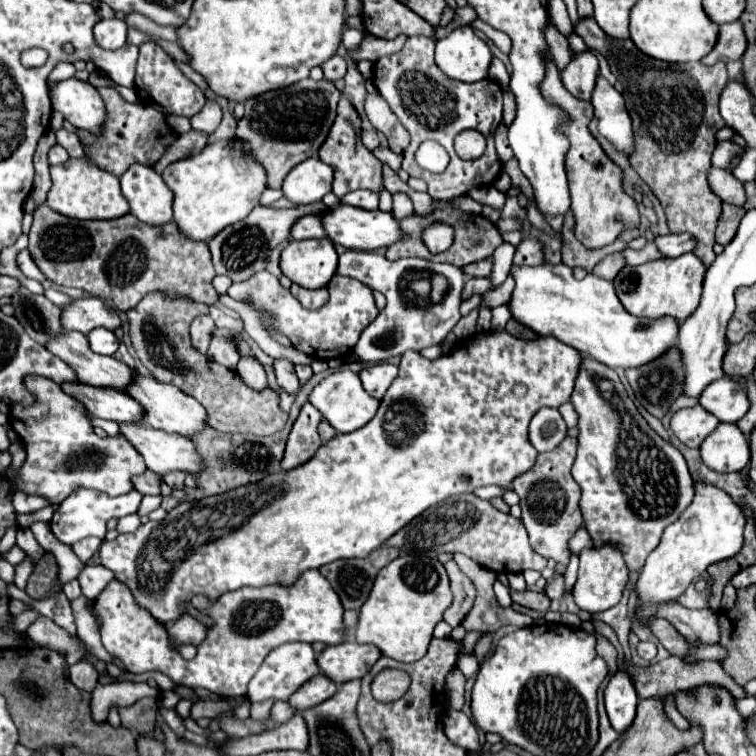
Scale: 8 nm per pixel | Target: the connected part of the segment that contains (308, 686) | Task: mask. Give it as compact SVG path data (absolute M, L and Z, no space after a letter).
M323 673L315 675L313 679L305 681L291 697L289 697L289 703L297 709L297 711L303 711L303 709L309 709L309 707L315 707L319 703L323 703L325 699L333 697L337 693L337 685Z

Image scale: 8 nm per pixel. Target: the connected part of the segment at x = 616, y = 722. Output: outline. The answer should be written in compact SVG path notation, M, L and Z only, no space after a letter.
M617 671L609 679L605 687L605 709L617 733L623 733L633 723L637 709L637 693L631 677L625 671Z

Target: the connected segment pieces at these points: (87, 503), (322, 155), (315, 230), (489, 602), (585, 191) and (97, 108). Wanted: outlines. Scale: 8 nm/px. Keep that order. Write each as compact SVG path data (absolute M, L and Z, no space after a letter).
M77 489L75 493L71 493L67 499L57 506L51 519L50 526L56 538L64 544L73 545L79 539L85 537L99 537L103 539L107 533L107 521L111 517L125 517L129 513L137 513L141 503L141 495L137 491L119 495L119 497L109 497L101 491L93 491L93 489Z
M341 95L339 99L339 107L337 107L337 119L325 139L325 143L321 145L319 149L319 159L327 165L333 167L335 171L335 181L333 181L333 193L341 199L345 193L349 191L355 191L355 189L369 189L369 191L381 191L383 189L383 165L381 161L369 151L363 147L361 143L361 129L359 129L359 115L355 111L355 107L351 105L351 101Z
M303 215L291 227L291 239L317 239L325 237L321 231L321 223L317 223L317 215Z
M453 553L455 563L461 567L465 575L475 583L477 589L477 599L473 605L473 611L465 617L463 627L467 633L495 633L503 625L515 625L515 627L529 627L533 625L533 619L527 615L521 615L517 611L511 611L511 607L501 607L495 593L493 593L493 583L495 583L495 571L489 571L487 567L481 567L473 559L469 559L463 553Z
M549 61L549 71L545 75L545 83L541 83L541 93L545 95L545 99L557 103L561 109L569 113L569 123L565 125L565 133L569 135L571 149L567 153L565 169L567 169L569 191L571 191L571 209L575 213L575 237L587 249L605 247L619 237L623 227L639 225L637 205L621 189L621 169L613 161L609 161L601 145L597 143L597 139L587 129L593 115L591 103L581 103L579 99L573 99L573 95L567 95L553 61Z
M75 77L59 81L51 91L51 101L73 127L85 129L95 137L103 133L103 123L107 117L105 103L91 83Z

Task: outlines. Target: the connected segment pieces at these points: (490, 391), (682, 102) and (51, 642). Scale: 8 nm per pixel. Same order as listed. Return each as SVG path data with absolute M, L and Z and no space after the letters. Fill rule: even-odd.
M507 331L481 333L473 339L467 339L463 343L463 347L457 349L455 353L441 355L439 359L433 359L433 361L421 357L417 351L407 351L399 363L399 377L387 389L385 397L381 399L381 407L369 425L357 429L355 433L347 433L347 435L337 433L331 441L327 441L319 447L319 451L313 455L313 459L309 459L307 463L303 463L291 471L267 475L265 479L261 479L253 487L243 485L243 487L231 489L223 495L213 495L213 497L205 497L199 501L183 501L177 507L173 507L163 521L149 521L133 533L121 533L115 541L103 541L101 549L99 549L101 565L107 567L109 571L113 571L115 579L121 581L123 585L127 585L127 589L131 589L133 599L141 609L151 613L155 617L155 621L159 621L161 625L167 625L171 621L177 621L183 613L187 613L185 601L189 601L193 595L201 593L209 599L209 603L215 603L223 593L235 591L241 587L265 587L265 585L291 587L299 579L297 575L301 575L307 569L319 569L321 565L327 565L335 559L367 557L373 549L377 549L381 543L385 543L391 535L395 535L411 519L421 515L427 507L431 507L431 505L435 505L435 503L439 503L451 495L471 493L473 489L477 489L481 485L497 485L497 487L509 491L511 481L517 475L529 471L537 459L537 451L533 449L533 445L527 439L527 427L529 427L531 417L541 407L561 407L563 403L571 401L571 393L575 387L575 377L579 373L579 367L581 367L581 353L573 351L573 347L565 345L565 343L557 343L557 339L541 339L541 337L535 341L523 341L523 339L509 335ZM281 483L283 483L285 491L279 491ZM257 491L273 491L275 495L273 495L273 501L267 503L263 509L251 511L251 503L245 497L249 497L249 493L251 493L251 497L255 497Z
M579 19L575 33L585 41L589 49L599 51L607 57L611 71L617 75L617 79L623 85L623 97L627 111L633 119L633 133L637 137L637 151L631 155L631 167L639 173L639 177L651 187L653 195L659 199L667 225L671 231L687 231L693 233L697 239L695 255L701 255L707 265L713 263L717 257L713 251L715 245L715 227L717 219L721 215L721 199L711 191L707 183L707 171L711 167L711 153L715 149L715 133L725 125L723 117L719 115L719 95L723 87L727 85L727 69L725 63L715 63L711 67L703 63L667 63L653 59L645 53L641 53L631 39L613 39L597 27L597 23L589 19Z
M37 617L25 631L25 635L29 639L33 639L39 645L51 647L51 649L61 649L67 651L67 661L69 665L77 663L83 659L83 655L87 653L85 645L79 641L79 637L69 635L65 629L57 627L51 619L47 617Z

